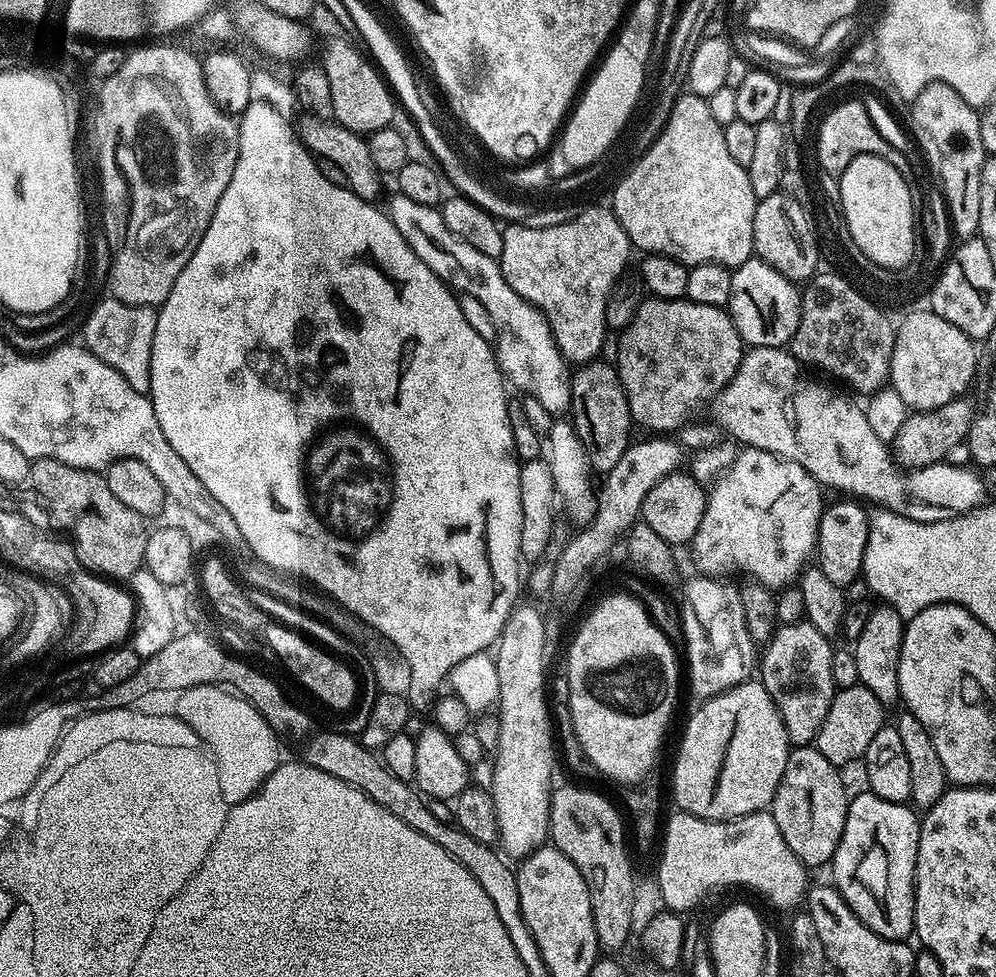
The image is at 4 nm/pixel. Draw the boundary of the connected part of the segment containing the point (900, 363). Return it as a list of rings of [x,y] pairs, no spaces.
[[[911,312],[896,329],[890,384],[902,394],[909,409],[925,412],[946,406],[946,402],[959,400],[967,393],[964,391],[976,376],[977,345],[954,322],[946,322],[936,312]]]

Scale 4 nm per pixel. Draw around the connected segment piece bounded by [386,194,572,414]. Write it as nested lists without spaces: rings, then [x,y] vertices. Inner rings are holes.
[[[392,194],[386,211],[398,234],[406,238],[410,250],[414,250],[414,254],[418,254],[418,258],[422,258],[422,262],[438,274],[438,278],[445,280],[448,287],[457,293],[478,298],[478,302],[486,306],[496,327],[496,361],[500,363],[507,383],[513,389],[521,388],[523,395],[534,395],[553,414],[567,413],[572,406],[570,365],[554,342],[548,319],[512,289],[498,261],[474,250],[474,246],[462,242],[458,234],[453,234],[450,226],[446,226],[439,207],[421,206],[411,198]]]

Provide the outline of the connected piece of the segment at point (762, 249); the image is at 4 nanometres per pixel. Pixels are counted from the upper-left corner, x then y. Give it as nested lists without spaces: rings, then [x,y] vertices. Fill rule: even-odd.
[[[779,191],[757,200],[752,251],[759,260],[774,266],[774,270],[778,270],[778,274],[788,280],[807,282],[816,275],[822,264],[820,243],[816,240],[816,226],[805,205],[801,204],[795,195],[784,195],[783,191]]]

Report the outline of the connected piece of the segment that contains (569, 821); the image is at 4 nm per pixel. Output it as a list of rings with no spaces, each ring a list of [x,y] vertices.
[[[564,784],[553,787],[552,801],[550,802],[550,822],[548,823],[548,834],[550,837],[551,847],[557,848],[562,854],[566,854],[566,858],[570,858],[570,862],[574,862],[574,866],[578,866],[578,870],[582,874],[582,878],[586,882],[586,886],[590,890],[590,906],[594,914],[594,930],[596,937],[600,943],[601,949],[620,948],[628,940],[628,935],[632,932],[632,911],[636,908],[636,876],[632,873],[632,860],[628,857],[628,844],[624,841],[624,824],[626,828],[626,820],[620,817],[621,809],[611,804],[606,797],[600,792],[591,792],[588,788],[575,788],[572,784]]]

